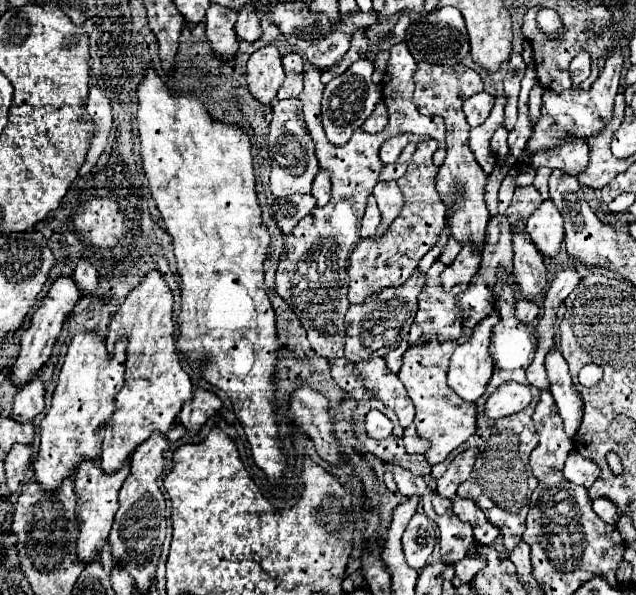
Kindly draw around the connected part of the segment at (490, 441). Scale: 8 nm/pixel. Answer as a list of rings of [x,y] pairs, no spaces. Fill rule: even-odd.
[[[531,386],[531,390],[533,390],[533,402],[525,410],[505,418],[497,418],[497,420],[485,416],[483,412],[485,394],[483,394],[477,400],[477,410],[479,410],[477,432],[467,442],[463,442],[457,450],[453,450],[453,456],[463,452],[465,448],[479,450],[479,460],[475,462],[471,478],[461,484],[459,496],[475,500],[475,504],[485,512],[489,522],[501,530],[507,552],[511,552],[521,542],[531,494],[537,488],[537,478],[533,478],[533,472],[529,470],[529,456],[531,456],[531,450],[537,446],[537,434],[535,434],[531,416],[539,400],[539,390],[535,386]]]

